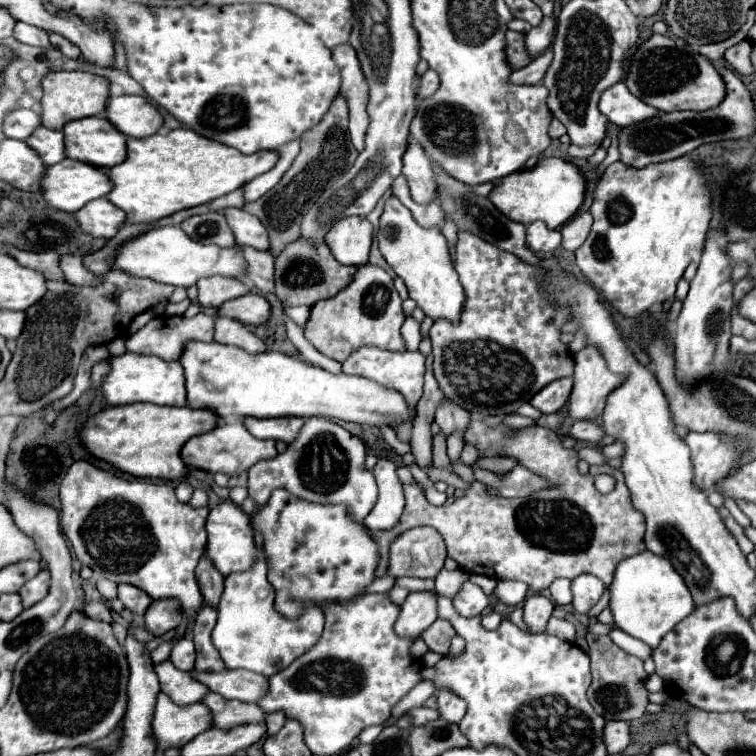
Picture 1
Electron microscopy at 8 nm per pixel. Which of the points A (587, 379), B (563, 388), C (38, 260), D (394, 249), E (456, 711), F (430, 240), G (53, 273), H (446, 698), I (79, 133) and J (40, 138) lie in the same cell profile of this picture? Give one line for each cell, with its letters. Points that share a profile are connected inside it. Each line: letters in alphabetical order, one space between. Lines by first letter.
A
B
C G
D F
E H
I
J

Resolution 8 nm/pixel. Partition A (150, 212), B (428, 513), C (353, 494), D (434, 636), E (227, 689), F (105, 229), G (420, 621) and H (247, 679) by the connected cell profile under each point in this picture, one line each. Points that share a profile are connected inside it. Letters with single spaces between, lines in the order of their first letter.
A
B
C
D
E H
F
G

